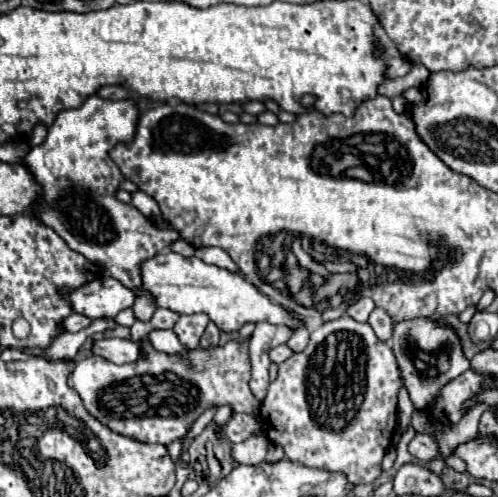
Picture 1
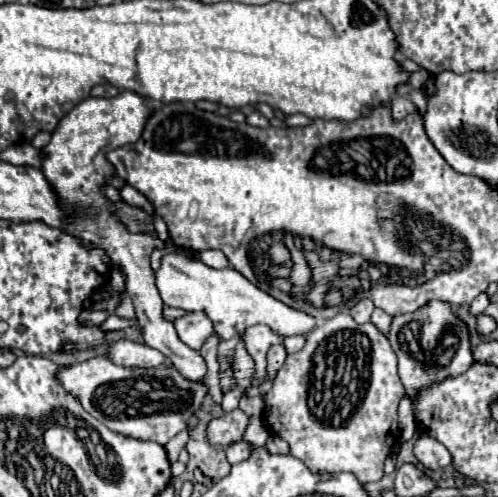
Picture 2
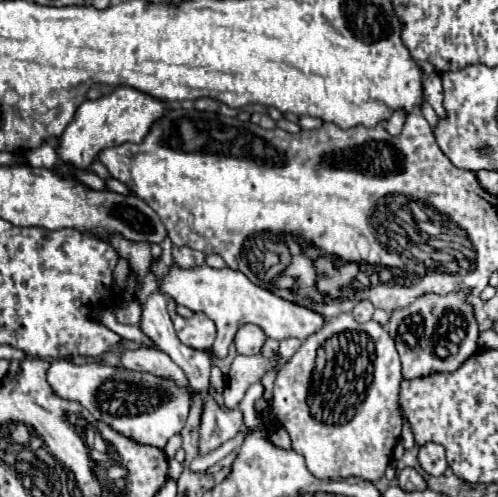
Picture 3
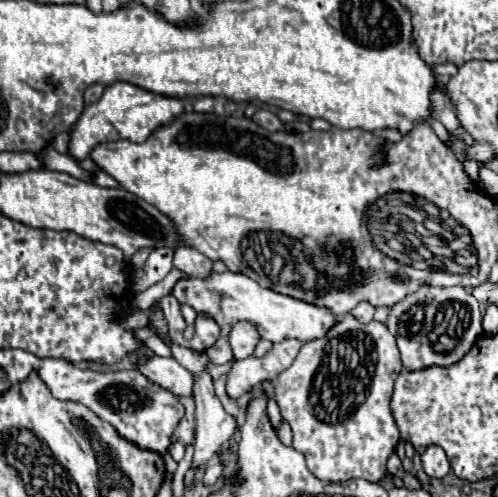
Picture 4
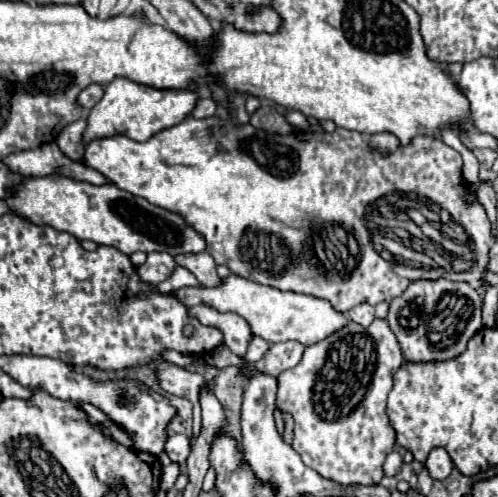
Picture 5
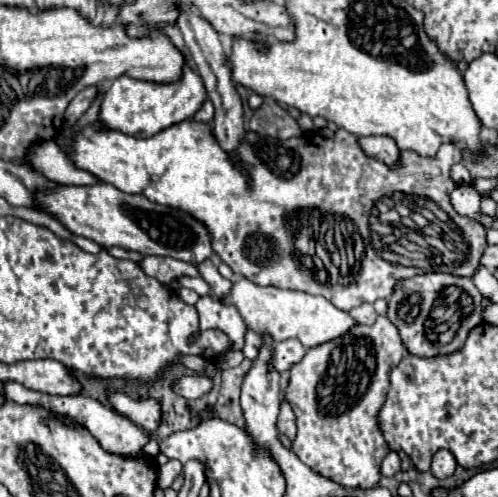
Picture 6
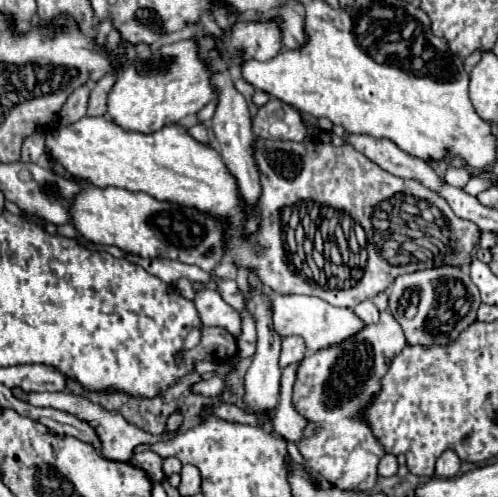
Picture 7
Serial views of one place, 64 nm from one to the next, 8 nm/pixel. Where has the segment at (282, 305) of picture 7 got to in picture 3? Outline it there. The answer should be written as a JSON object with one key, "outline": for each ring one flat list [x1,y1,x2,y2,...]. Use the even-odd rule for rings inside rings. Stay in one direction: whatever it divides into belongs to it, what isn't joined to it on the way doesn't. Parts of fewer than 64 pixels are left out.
{"outline":[[174,264,170,272,162,278,162,290,166,296,174,298,178,304,190,308,192,312,204,312,208,318,214,320,218,328,218,336,210,352,216,358,226,358,236,330,248,322,260,326,268,338,278,340,278,342,284,338,306,340,308,336,316,334,326,324,326,318,322,314,306,306,294,304,290,300,284,300,272,294,270,290,256,286,242,272,236,272,230,268,214,270,210,266,198,266,198,268,182,270]]}

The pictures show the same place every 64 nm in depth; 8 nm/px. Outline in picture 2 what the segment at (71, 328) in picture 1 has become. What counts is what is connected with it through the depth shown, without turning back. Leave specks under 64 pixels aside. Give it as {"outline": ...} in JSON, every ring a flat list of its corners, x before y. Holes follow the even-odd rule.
{"outline":[[84,310,78,320,80,320,80,324,84,324,84,326,100,326,100,324,106,322,108,316,110,316,110,312,92,312,92,310]]}

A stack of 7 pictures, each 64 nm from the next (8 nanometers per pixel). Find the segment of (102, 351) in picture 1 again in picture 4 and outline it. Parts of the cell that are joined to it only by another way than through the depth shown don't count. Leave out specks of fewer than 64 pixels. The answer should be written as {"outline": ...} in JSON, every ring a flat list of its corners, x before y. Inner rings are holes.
{"outline":[[154,356,150,360,146,360,144,364,138,364,140,372,144,376,148,376,154,384,162,386,164,390,176,394,176,396,184,396,190,398,194,394,194,376,192,372,188,372,182,364,178,364,174,358,160,358]]}

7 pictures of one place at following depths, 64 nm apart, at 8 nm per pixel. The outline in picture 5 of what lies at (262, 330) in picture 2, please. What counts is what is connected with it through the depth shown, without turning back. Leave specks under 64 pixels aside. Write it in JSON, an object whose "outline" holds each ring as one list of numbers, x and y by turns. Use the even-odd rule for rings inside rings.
{"outline":[[198,304,190,308,190,314,198,318,204,326,214,326,224,334,224,344,238,356,246,354,248,342,252,338,252,330,248,322,234,312,216,312,216,308,208,308,208,304]]}

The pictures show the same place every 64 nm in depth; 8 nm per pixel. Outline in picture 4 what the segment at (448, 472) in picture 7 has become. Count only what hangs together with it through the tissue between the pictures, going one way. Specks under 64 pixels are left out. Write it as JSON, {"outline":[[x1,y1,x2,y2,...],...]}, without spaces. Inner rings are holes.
{"outline":[[428,446,428,450,422,454,422,466,430,478,444,478,450,472,446,452,440,446]]}

